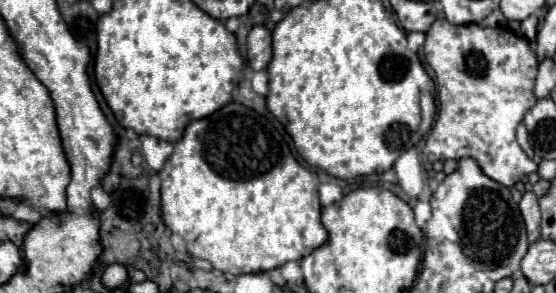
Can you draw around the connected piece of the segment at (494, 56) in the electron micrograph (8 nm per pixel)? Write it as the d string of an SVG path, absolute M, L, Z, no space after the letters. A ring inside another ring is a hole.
M436 19L426 31L424 57L426 63L434 69L438 85L438 117L426 137L424 155L432 163L446 159L460 161L464 157L470 157L480 165L484 175L504 187L512 187L522 177L534 173L538 165L516 143L516 127L524 121L526 111L538 101L538 97L534 95L538 73L536 43L516 35L508 27L482 27L474 23L450 25L446 19Z

